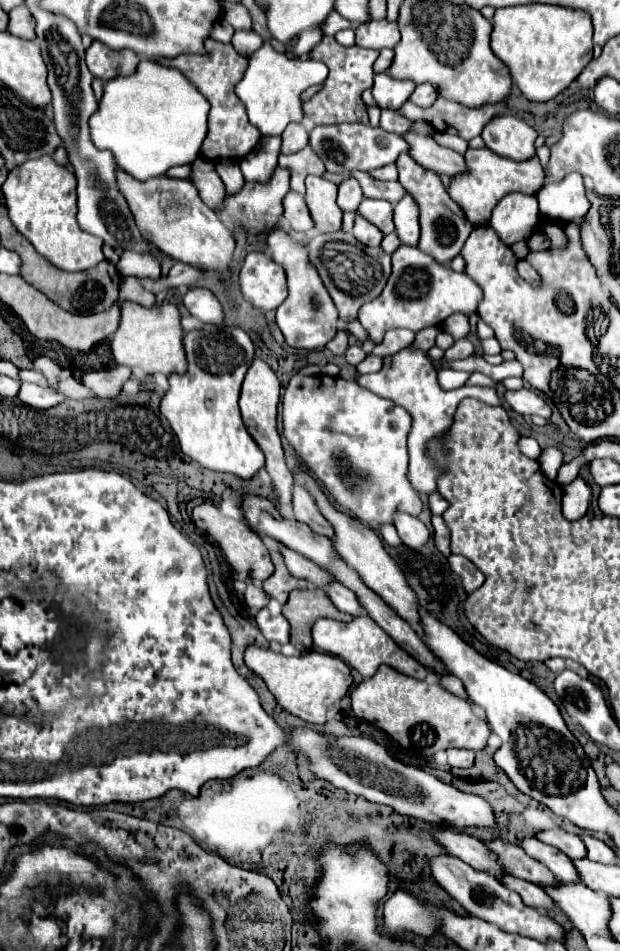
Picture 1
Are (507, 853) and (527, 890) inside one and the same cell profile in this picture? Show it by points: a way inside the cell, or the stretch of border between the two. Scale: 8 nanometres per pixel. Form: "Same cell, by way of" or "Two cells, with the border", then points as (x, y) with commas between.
Two cells, with the border (504, 873), (543, 887)

